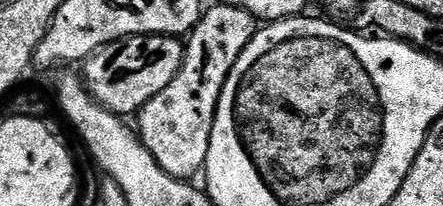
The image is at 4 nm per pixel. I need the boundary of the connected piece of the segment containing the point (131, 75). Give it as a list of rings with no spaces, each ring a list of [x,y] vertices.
[[[127,36],[92,53],[83,61],[82,79],[88,92],[108,112],[121,118],[139,113],[178,74],[184,65],[185,45],[175,36]]]

